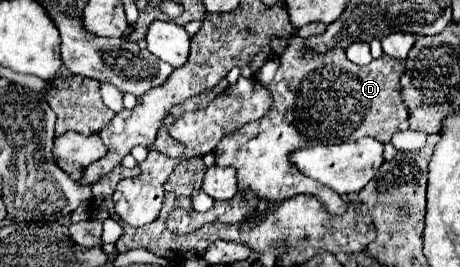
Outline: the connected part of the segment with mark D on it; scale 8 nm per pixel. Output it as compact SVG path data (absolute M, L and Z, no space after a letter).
M297 35L285 47L279 63L273 81L267 85L273 97L271 113L223 137L215 149L217 165L235 167L239 189L255 189L261 199L283 201L299 193L309 193L321 201L327 213L343 215L349 201L325 185L311 183L311 179L297 171L289 155L295 149L335 145L359 137L375 137L381 143L389 143L395 131L409 129L407 107L399 95L403 61L385 55L385 61L371 61L361 67L345 57L345 49L335 47L327 53L317 53L305 47Z

